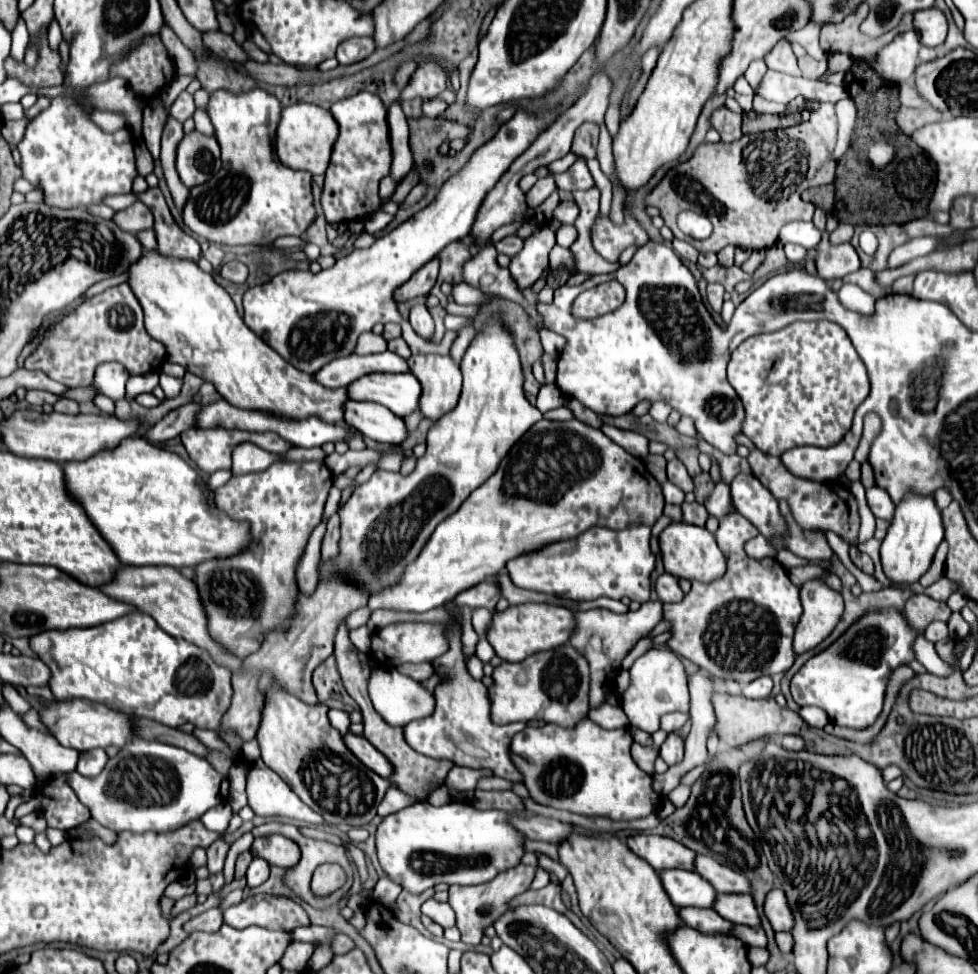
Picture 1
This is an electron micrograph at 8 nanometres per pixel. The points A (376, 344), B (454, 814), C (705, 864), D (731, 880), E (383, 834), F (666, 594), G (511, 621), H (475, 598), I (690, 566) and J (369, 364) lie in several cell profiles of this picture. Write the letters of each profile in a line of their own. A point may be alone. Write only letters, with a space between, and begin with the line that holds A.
A
B E
C D
F
G
H
I
J

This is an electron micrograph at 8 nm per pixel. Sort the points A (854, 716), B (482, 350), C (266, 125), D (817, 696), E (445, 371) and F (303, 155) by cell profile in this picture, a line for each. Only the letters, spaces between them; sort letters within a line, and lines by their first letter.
A D
B
C
E
F

